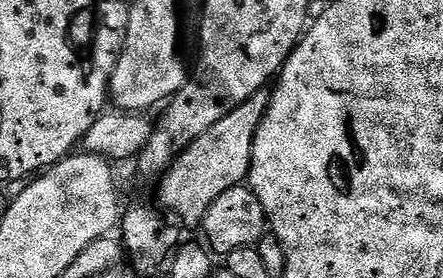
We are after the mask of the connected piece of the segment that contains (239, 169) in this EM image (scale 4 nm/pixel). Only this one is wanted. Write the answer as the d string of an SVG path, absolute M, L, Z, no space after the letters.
M268 89L255 92L255 96L239 104L235 112L227 112L223 120L216 122L212 128L207 128L207 132L203 132L203 136L190 144L173 161L172 166L160 175L160 205L166 211L173 210L169 212L174 219L180 220L186 227L200 227L207 216L207 208L211 208L211 204L215 204L215 200L219 200L219 196L223 196L227 188L235 188L248 179L255 132L269 106L269 95Z

